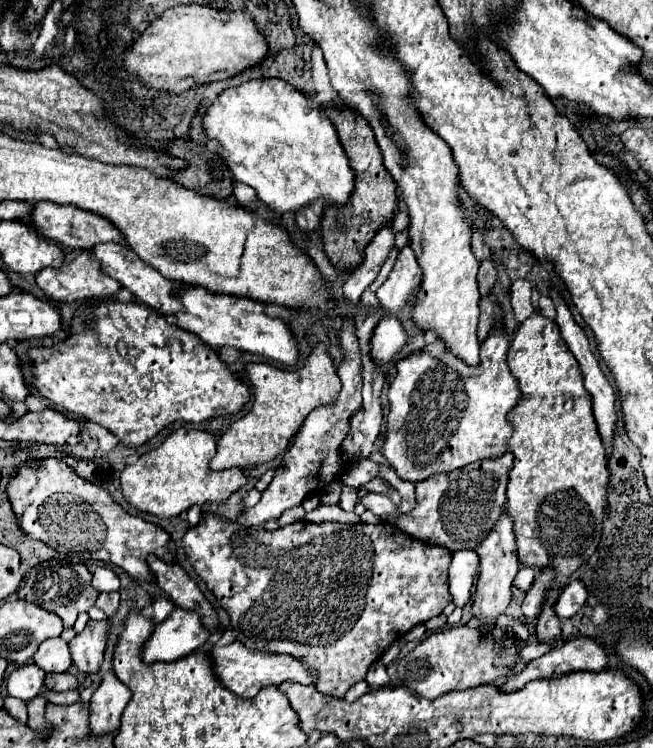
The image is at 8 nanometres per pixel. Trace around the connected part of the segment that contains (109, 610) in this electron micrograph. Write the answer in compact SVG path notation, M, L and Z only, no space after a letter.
M113 591L113 593L99 593L99 599L95 603L99 609L105 611L105 615L111 619L119 607L119 593Z

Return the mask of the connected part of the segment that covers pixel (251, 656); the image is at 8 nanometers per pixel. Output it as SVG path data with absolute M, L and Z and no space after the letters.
M235 641L231 645L225 645L225 647L215 645L215 647L209 649L209 653L211 653L215 677L221 681L221 685L227 687L229 691L233 691L239 697L245 697L245 699L255 697L263 687L281 685L285 681L297 681L297 683L303 683L303 685L309 685L309 683L313 685L315 683L315 677L307 669L303 669L303 665L299 661L295 661L295 657L289 657L289 655L255 651L255 649L245 647L239 641Z

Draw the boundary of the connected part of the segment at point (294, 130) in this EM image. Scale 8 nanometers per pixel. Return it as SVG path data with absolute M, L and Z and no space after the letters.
M257 79L243 81L237 87L229 87L219 93L219 97L207 107L203 115L203 133L207 139L217 141L225 151L227 167L231 169L235 181L253 187L259 201L269 205L277 213L297 211L305 203L315 199L325 199L327 205L347 201L353 189L353 171L349 167L347 155L337 139L337 131L329 117L319 109L309 109L307 97L293 85L281 79Z

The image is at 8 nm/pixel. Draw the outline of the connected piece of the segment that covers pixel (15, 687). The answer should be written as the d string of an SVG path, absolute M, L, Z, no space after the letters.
M27 663L9 675L7 693L9 697L31 701L43 691L43 681L45 681L45 671L35 663Z

